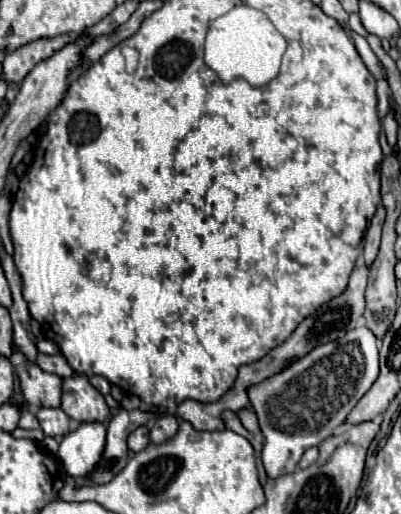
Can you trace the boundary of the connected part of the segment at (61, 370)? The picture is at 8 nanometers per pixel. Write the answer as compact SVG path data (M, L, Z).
M40 353L40 367L52 367L52 373L66 379L66 377L72 377L74 371L72 367L68 365L68 361L64 359L64 355L44 355Z

